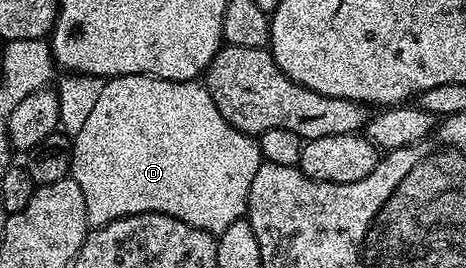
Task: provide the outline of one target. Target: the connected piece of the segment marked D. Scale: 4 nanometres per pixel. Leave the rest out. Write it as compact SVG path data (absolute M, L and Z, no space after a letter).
M143 73L142 75L110 77L105 80L94 111L87 117L82 129L74 135L70 175L76 180L78 187L82 187L82 199L86 199L86 215L89 226L99 227L139 213L165 213L190 227L205 229L207 233L219 235L226 231L226 227L230 227L230 223L241 220L247 214L250 183L254 179L254 171L258 171L261 163L259 140L251 133L238 131L230 123L226 123L226 119L222 119L222 111L218 111L218 107L214 107L214 99L210 99L210 93L203 83L167 81L157 77L147 77Z

